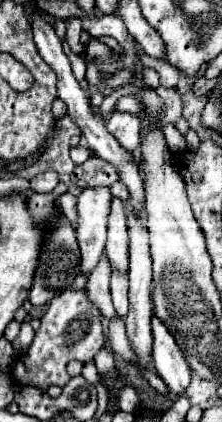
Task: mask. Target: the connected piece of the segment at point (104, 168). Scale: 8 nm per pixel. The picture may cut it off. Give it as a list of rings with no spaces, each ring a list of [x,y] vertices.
[[[91,156],[87,162],[77,166],[71,174],[71,184],[77,188],[109,186],[117,180],[115,168],[98,156]]]

